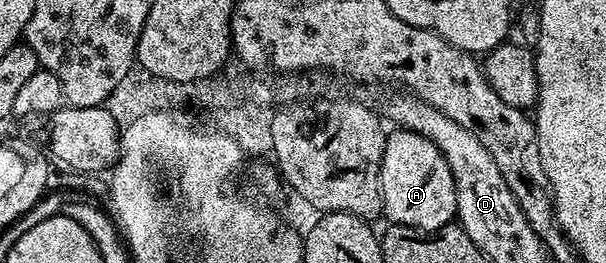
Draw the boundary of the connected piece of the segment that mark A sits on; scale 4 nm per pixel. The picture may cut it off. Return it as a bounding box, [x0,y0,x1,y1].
[381,130,457,232]

